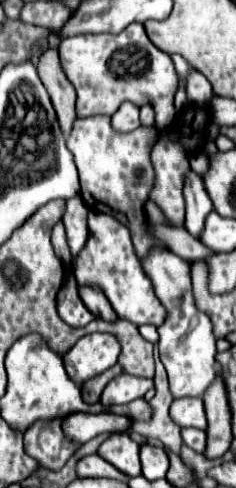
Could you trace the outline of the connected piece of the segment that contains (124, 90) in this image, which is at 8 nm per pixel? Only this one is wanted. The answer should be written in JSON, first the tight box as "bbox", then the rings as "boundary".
{"bbox":[58,23,178,131],"boundary":[[[132,23],[118,35],[100,33],[66,37],[58,51],[62,69],[78,93],[78,117],[114,115],[124,101],[130,101],[138,107],[152,103],[156,111],[156,127],[160,127],[160,131],[174,125],[174,93],[178,87],[176,69],[172,67],[170,55],[156,49],[156,45],[148,39],[142,23]]]}

